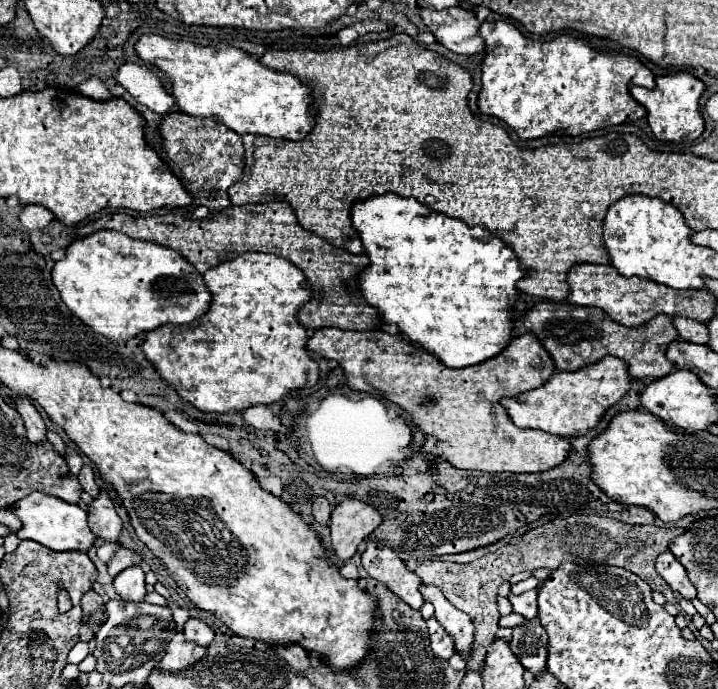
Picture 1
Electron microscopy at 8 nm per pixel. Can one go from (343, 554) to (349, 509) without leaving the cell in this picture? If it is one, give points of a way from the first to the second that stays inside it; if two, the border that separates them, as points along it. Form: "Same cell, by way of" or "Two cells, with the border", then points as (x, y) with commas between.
Same cell, by way of (342, 532)

